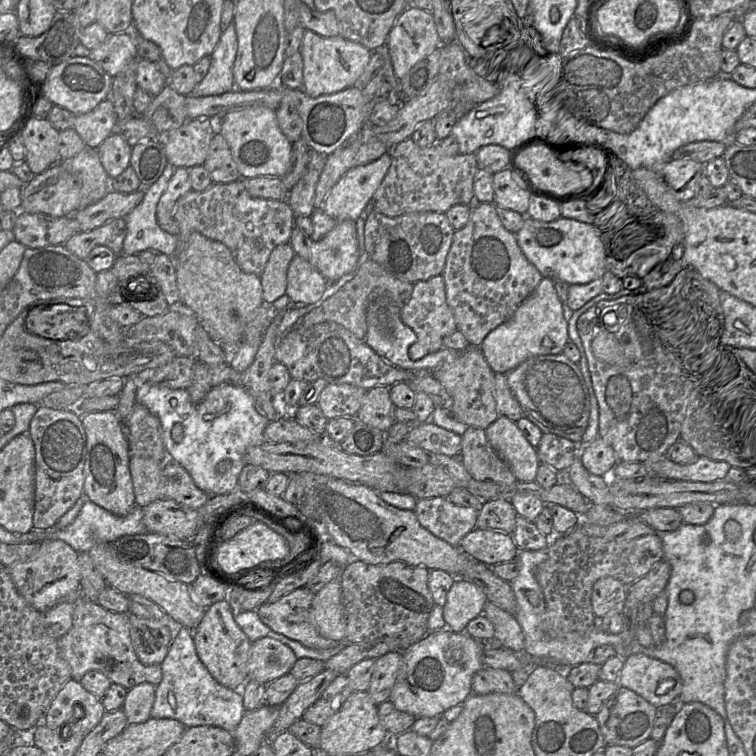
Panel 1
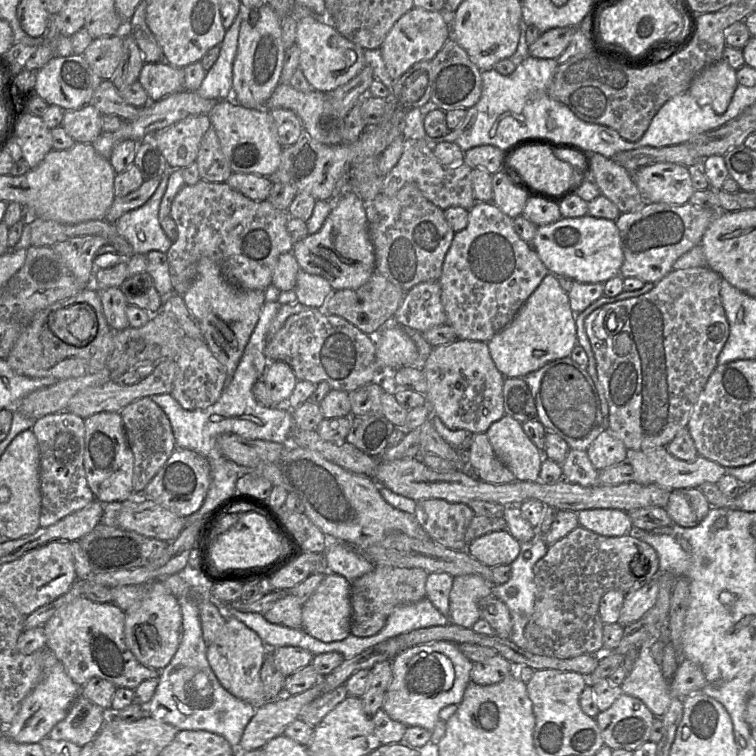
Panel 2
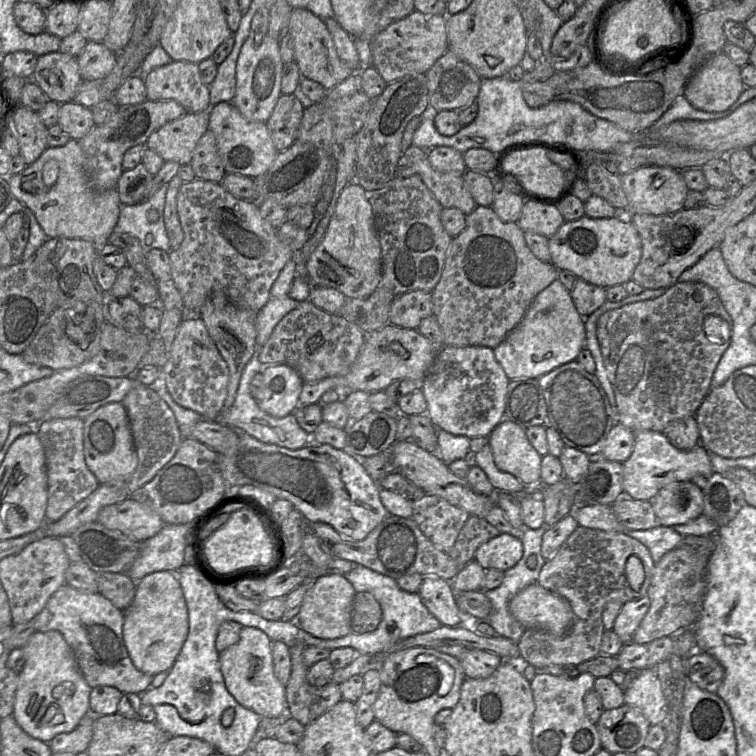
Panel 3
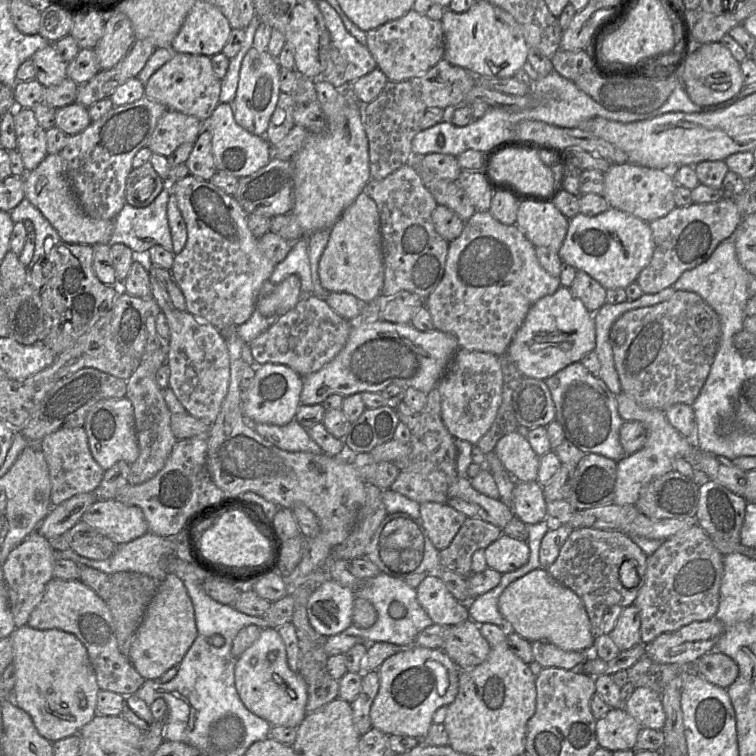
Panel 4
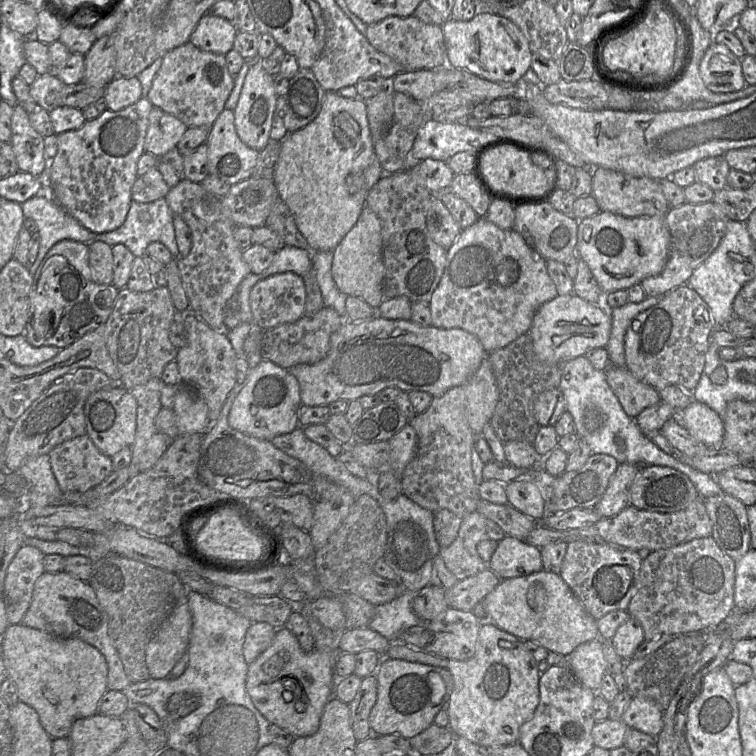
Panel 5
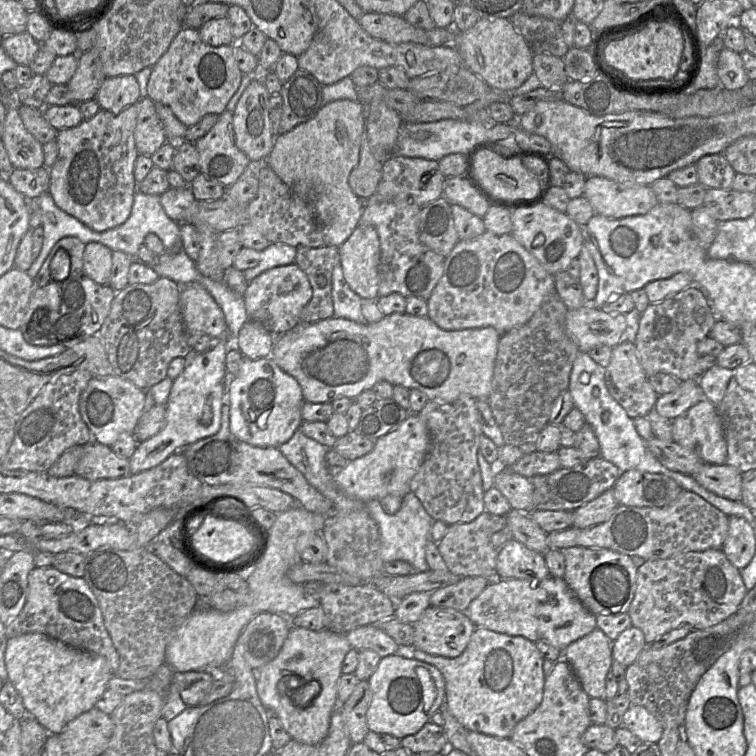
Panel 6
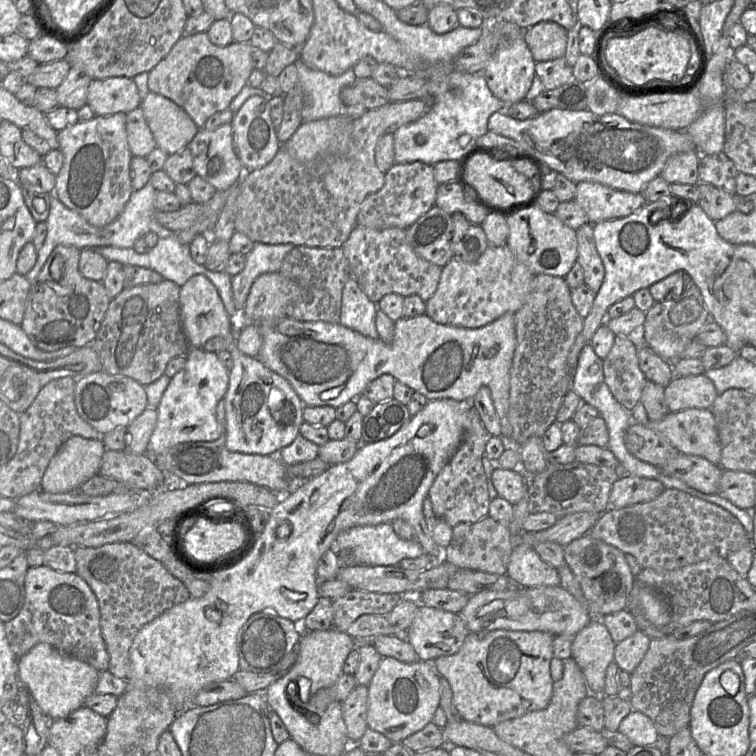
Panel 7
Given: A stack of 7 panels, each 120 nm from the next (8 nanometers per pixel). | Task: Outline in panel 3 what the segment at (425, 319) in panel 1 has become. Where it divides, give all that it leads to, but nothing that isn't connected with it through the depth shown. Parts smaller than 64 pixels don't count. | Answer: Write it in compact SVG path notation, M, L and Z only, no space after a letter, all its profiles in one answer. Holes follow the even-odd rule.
M415 290L395 297L390 307L389 322L403 328L417 329L424 318L432 315L431 292Z

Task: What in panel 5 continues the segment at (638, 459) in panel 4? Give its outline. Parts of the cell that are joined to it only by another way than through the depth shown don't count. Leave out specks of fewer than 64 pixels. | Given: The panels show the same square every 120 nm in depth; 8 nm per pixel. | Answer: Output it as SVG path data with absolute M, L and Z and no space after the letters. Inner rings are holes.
M609 365L605 374L623 410L632 419L661 401L654 387L638 380L626 367ZM628 463L618 465L600 501L594 507L602 518L610 518L629 504L629 490L640 467Z

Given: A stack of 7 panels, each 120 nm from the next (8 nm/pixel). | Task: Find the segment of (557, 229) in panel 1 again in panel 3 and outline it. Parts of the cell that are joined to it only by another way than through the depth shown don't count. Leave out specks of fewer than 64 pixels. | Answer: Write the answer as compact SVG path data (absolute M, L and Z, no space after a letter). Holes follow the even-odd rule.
M617 210L611 218L583 217L565 221L549 238L551 263L558 270L567 270L588 283L609 288L632 279L638 265L642 244L637 229L631 222L630 210Z

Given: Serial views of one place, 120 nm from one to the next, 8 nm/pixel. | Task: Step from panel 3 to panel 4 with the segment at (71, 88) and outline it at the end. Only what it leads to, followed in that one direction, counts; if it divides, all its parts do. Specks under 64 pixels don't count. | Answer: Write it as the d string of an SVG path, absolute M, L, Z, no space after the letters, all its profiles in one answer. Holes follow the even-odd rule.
M54 44L36 51L31 59L36 67L35 79L43 87L59 84L67 77L68 63L58 54Z

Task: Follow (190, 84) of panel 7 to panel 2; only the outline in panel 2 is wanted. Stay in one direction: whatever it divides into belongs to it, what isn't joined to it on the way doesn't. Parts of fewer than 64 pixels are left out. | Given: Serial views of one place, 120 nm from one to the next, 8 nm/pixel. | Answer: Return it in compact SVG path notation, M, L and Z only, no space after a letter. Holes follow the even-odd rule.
M166 61L144 63L138 81L151 102L156 102L176 92L186 91L183 69L174 67Z

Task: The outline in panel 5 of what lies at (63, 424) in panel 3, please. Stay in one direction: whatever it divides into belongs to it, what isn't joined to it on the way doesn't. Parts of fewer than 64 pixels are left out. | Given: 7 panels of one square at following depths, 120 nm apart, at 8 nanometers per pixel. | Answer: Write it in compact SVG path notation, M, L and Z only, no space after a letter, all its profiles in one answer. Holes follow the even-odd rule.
M85 434L65 441L48 454L61 492L86 492L113 471L112 459L102 454Z

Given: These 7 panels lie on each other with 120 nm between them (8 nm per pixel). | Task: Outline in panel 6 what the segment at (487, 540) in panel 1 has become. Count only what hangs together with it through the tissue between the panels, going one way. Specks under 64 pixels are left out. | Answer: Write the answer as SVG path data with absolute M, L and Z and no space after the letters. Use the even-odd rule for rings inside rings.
M514 538L499 550L497 574L498 579L544 579L551 576L544 555Z

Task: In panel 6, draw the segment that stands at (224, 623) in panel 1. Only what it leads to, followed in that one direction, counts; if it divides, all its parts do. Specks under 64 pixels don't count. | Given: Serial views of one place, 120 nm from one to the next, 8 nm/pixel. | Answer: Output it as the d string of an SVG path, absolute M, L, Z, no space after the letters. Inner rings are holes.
M292 626L278 655L256 672L258 697L270 714L276 715L290 737L298 742L315 745L328 734L330 718L338 707L337 684L342 675L342 662L352 649L345 634L324 629L311 631ZM317 681L320 692L311 701L300 703L304 683ZM298 689L303 689L298 692ZM311 703L311 705L308 705Z

